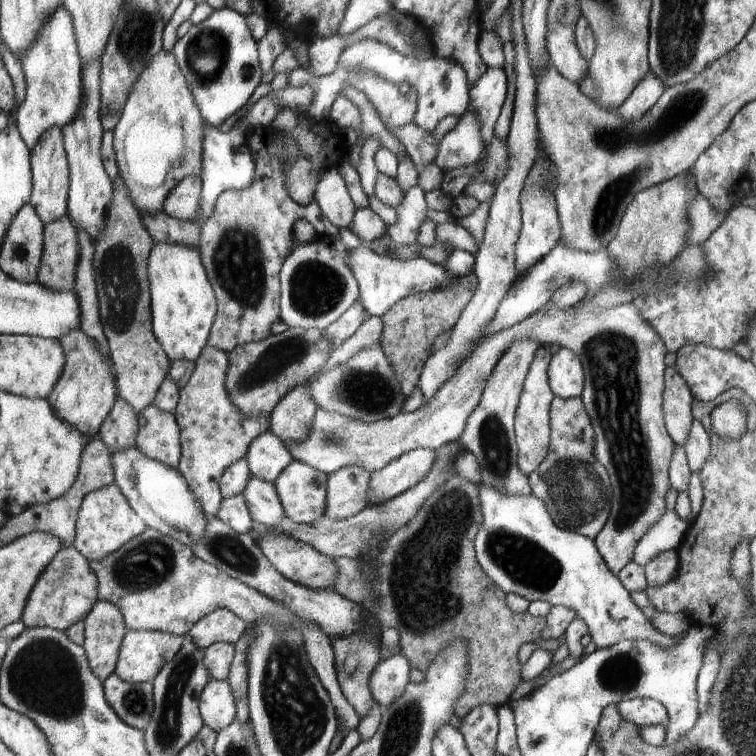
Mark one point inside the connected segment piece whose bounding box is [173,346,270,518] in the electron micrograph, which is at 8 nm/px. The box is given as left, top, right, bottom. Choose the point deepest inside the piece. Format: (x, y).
(213, 434)

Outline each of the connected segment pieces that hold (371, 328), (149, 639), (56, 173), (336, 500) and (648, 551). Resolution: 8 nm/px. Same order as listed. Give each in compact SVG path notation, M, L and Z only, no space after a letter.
M369 316L356 330L356 334L344 341L340 348L333 350L328 358L328 362L322 366L321 373L328 372L336 366L348 364L352 356L356 356L360 350L372 348L372 346L382 346L382 334L384 334L381 317Z
M127 630L118 650L114 674L129 683L152 681L162 667L176 656L183 640L183 636L160 631Z
M56 123L42 133L38 144L30 151L32 190L30 206L34 208L42 224L62 220L68 214L69 166L67 163L61 124Z
M346 466L329 474L325 515L332 520L342 520L366 508L370 474L362 466Z
M667 510L662 518L642 536L633 554L633 561L645 568L645 566L670 549L679 548L685 539L689 523L684 522L675 510Z

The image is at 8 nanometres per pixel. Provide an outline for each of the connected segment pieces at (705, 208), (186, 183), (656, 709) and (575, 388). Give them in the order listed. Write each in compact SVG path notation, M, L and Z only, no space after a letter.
M696 188L696 198L692 204L688 204L688 220L690 220L690 234L688 234L688 242L686 246L696 246L696 244L704 244L724 220L730 212L718 212L714 210L706 198L698 192Z
M184 177L176 184L163 204L163 210L176 220L188 220L196 223L200 214L201 178Z
M649 698L626 699L618 702L620 716L647 726L666 726L667 708L658 700Z
M566 348L558 349L548 364L548 384L555 396L570 400L585 390L585 369L581 358Z

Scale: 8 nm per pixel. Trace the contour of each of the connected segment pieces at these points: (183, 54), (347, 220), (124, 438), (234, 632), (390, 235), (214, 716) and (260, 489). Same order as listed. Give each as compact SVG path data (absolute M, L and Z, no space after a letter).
M224 6L177 38L173 52L178 68L190 86L203 120L220 126L243 108L261 84L263 72L259 64L257 42L246 24L245 14Z
M337 166L325 169L315 188L313 196L317 200L322 214L338 228L349 228L356 214L354 202L346 189L344 177L338 172Z
M116 388L116 402L98 429L98 437L112 452L122 452L126 448L136 447L136 436L138 436L137 413L126 400L122 400Z
M221 608L203 616L190 628L188 638L206 649L214 643L235 645L246 629L247 622L230 610Z
M419 185L404 193L404 202L395 208L398 222L388 226L386 233L379 237L384 250L390 250L392 244L404 246L417 242L418 228L426 220L426 208L429 208L424 194Z
M210 679L200 694L199 709L204 726L215 732L230 726L236 719L236 702L228 682Z
M251 477L242 494L253 521L262 522L266 526L276 526L286 517L271 482Z

